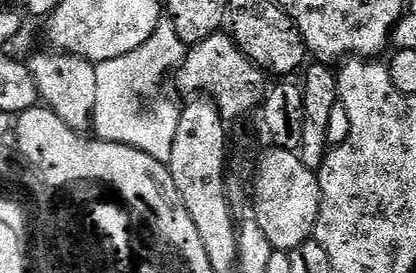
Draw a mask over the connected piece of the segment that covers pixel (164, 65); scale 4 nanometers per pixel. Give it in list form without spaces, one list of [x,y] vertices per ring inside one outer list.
[[[163,17],[155,27],[155,32],[151,33],[151,37],[139,49],[94,64],[97,78],[91,122],[94,136],[108,143],[137,148],[167,165],[184,106],[178,96],[175,98],[165,95],[164,83],[167,73],[170,74],[181,66],[187,51],[188,46],[179,37],[175,25],[167,17]]]

